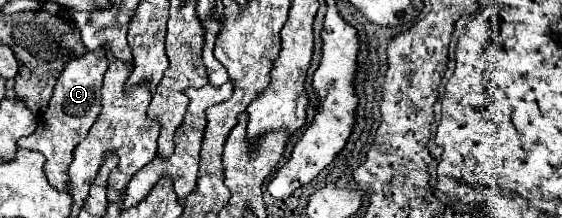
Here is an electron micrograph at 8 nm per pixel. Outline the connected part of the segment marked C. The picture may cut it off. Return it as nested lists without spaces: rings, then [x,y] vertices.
[[[96,50],[88,52],[80,58],[70,58],[68,66],[62,70],[58,84],[54,88],[54,96],[48,104],[48,110],[42,116],[42,126],[38,126],[30,136],[18,140],[20,148],[26,150],[38,150],[46,156],[46,164],[44,164],[44,174],[48,178],[48,182],[60,190],[60,192],[68,192],[68,166],[74,160],[74,148],[86,138],[90,126],[96,122],[98,112],[100,112],[100,86],[102,86],[102,78],[108,70],[108,58],[104,50]]]

